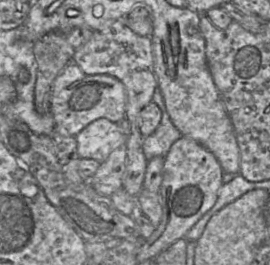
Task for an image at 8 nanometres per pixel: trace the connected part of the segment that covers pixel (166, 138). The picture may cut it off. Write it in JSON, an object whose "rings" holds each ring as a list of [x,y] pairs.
{"rings":[[[158,87],[154,91],[152,101],[160,108],[162,118],[157,129],[143,139],[142,148],[148,161],[156,156],[165,157],[172,144],[182,136],[168,115],[161,91]]]}

